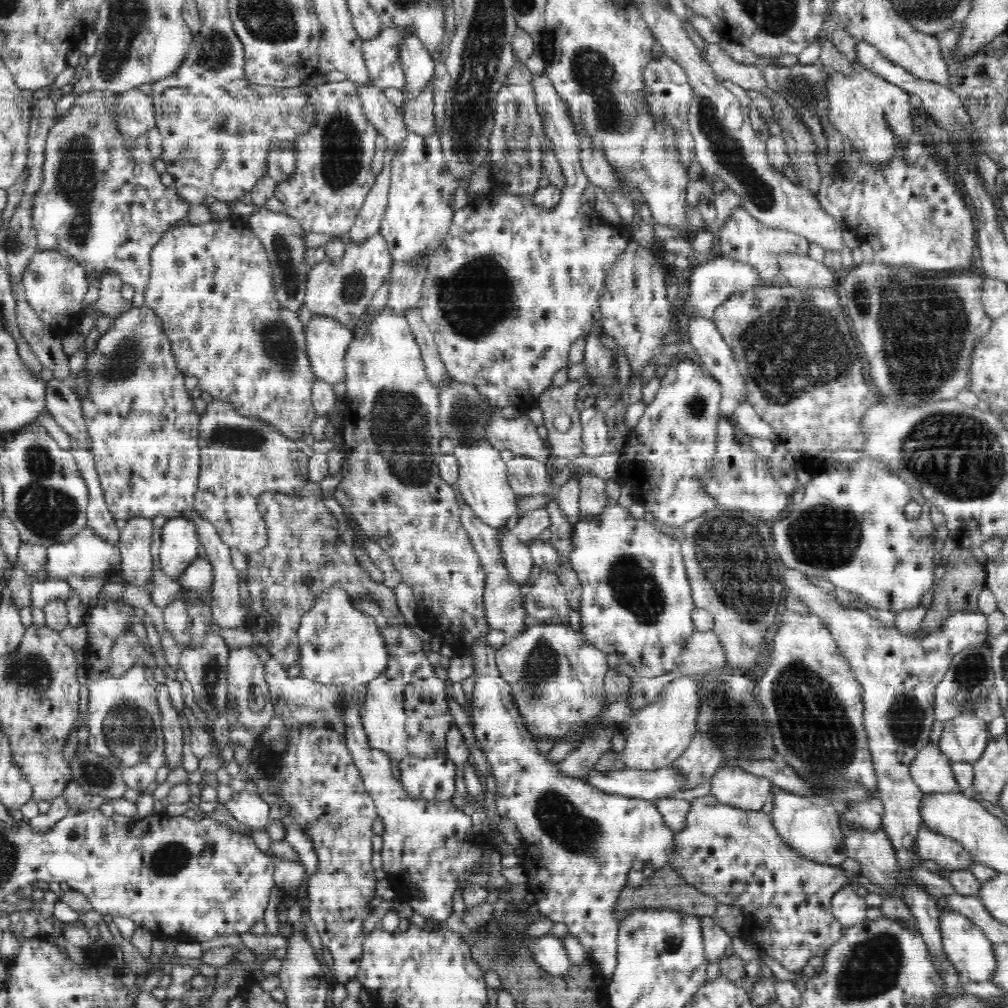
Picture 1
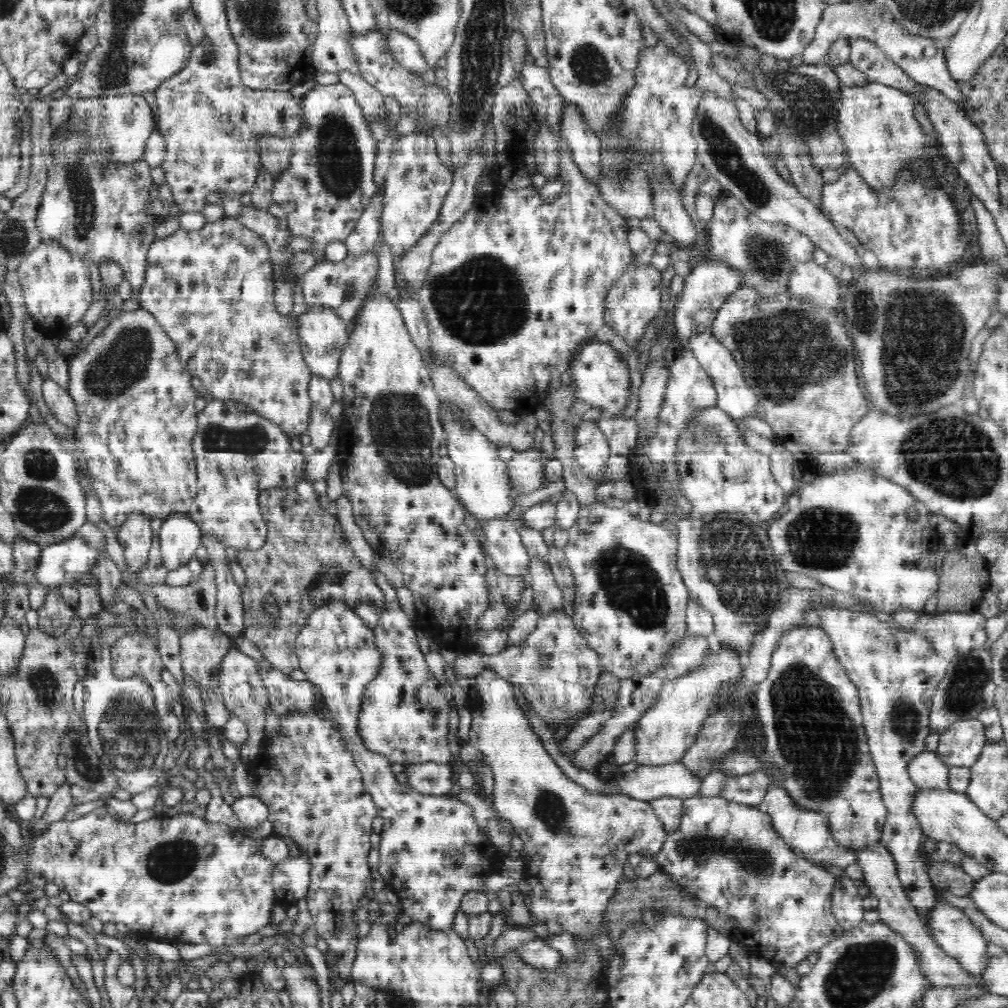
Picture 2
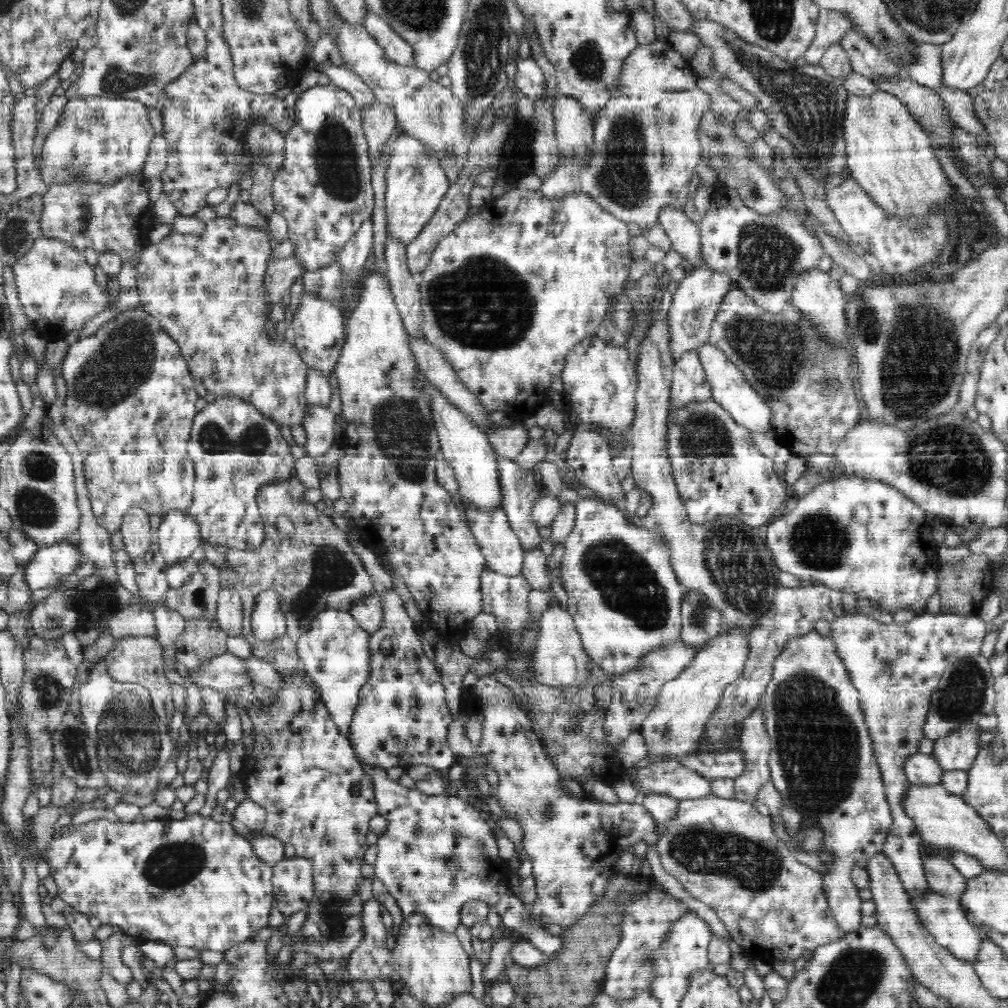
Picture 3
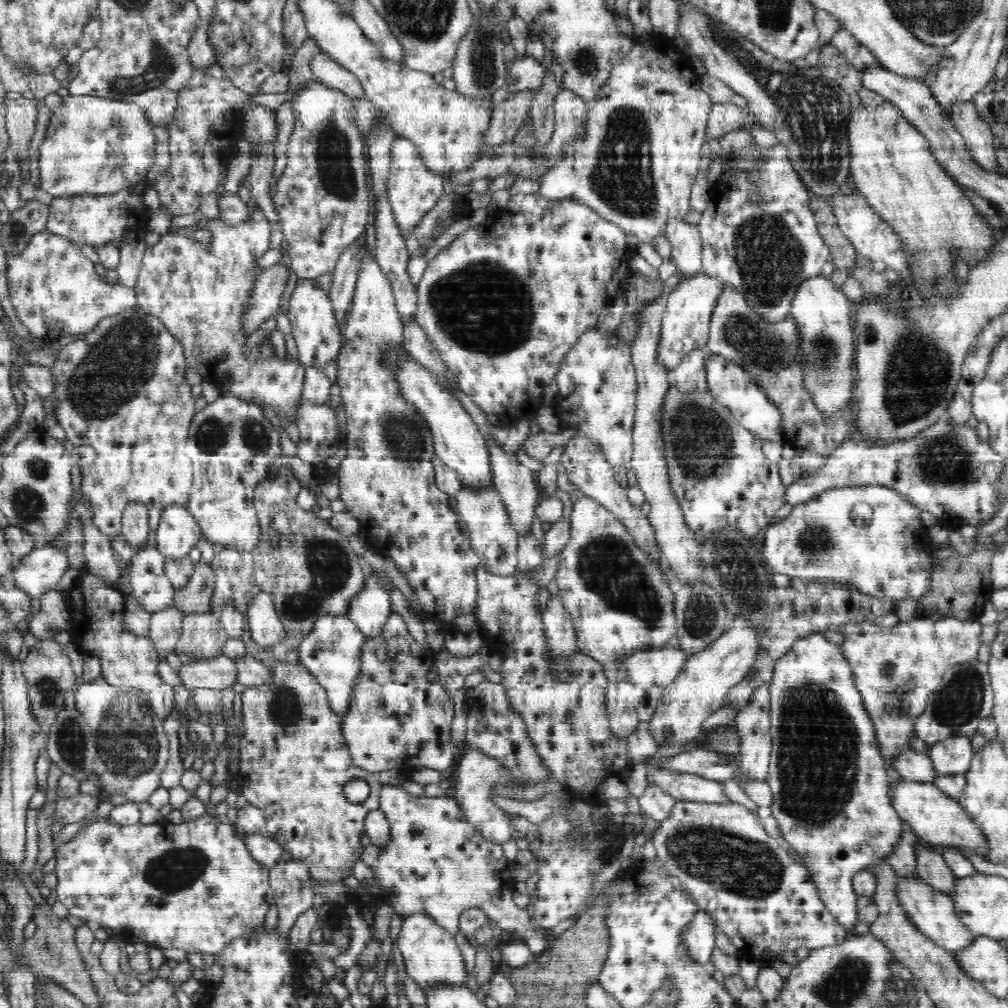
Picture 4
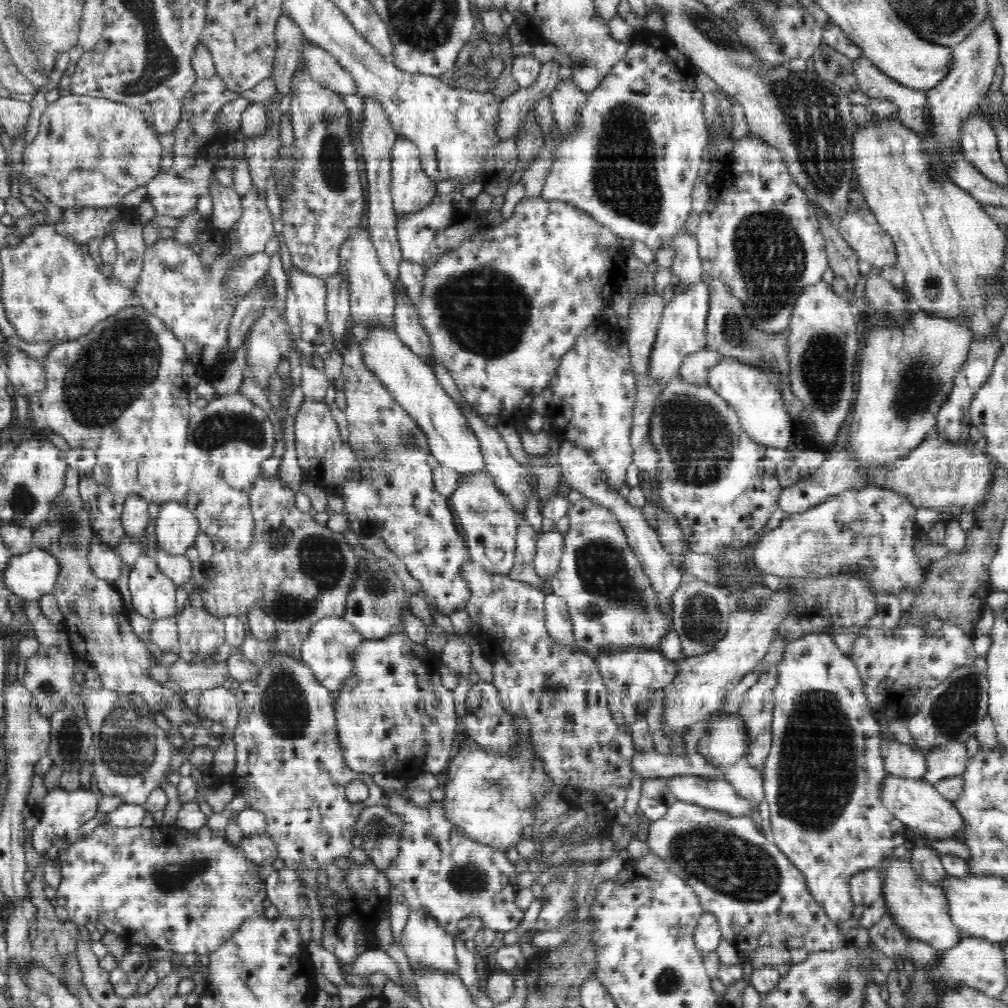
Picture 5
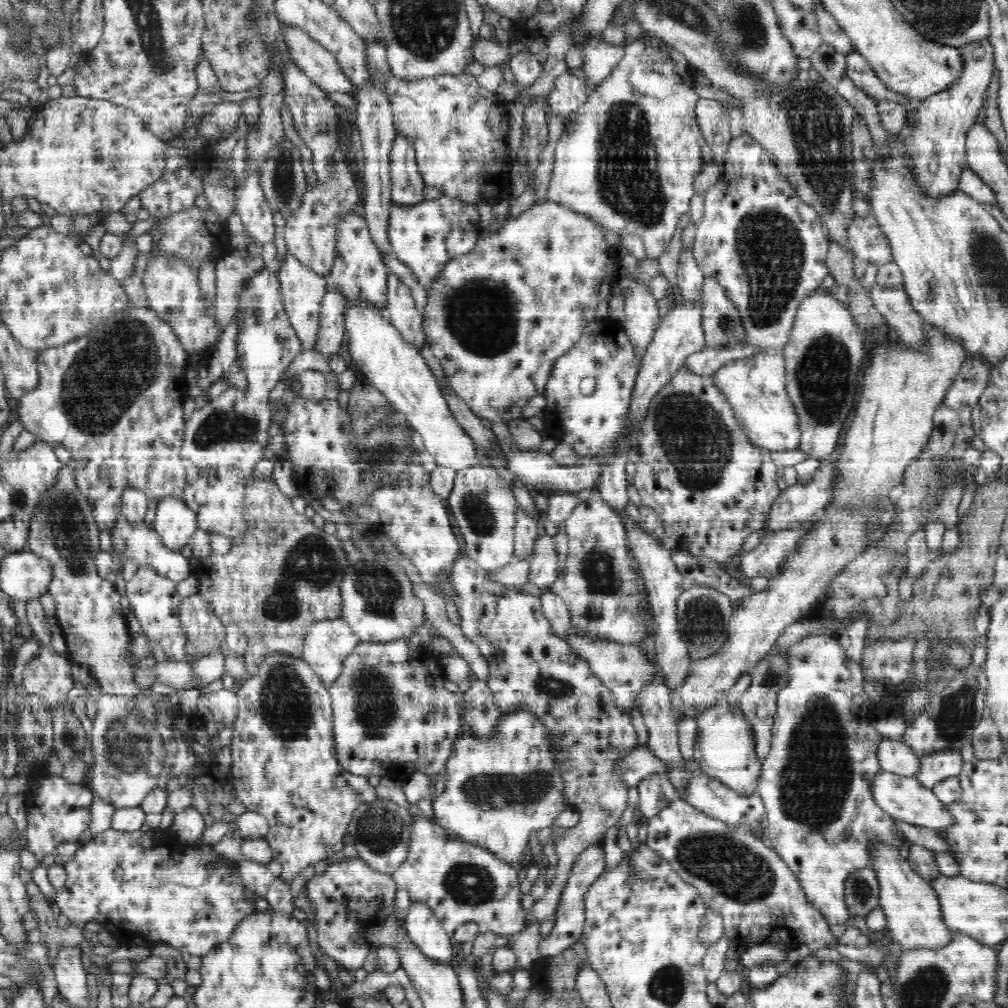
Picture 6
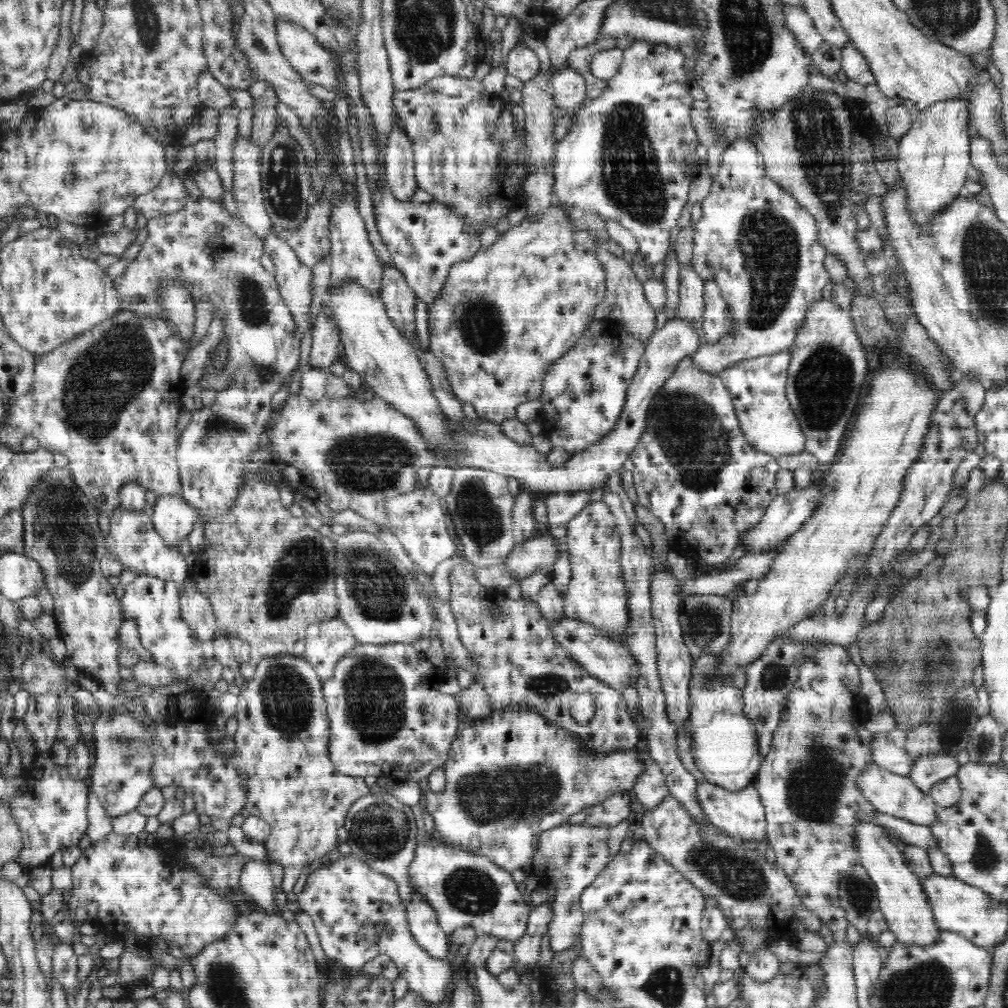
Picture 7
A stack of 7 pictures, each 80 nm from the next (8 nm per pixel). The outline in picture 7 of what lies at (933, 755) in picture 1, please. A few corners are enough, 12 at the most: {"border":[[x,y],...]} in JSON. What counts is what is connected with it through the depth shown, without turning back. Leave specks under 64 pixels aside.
{"border":[[874,733],[873,764],[907,776],[916,762],[888,733]]}

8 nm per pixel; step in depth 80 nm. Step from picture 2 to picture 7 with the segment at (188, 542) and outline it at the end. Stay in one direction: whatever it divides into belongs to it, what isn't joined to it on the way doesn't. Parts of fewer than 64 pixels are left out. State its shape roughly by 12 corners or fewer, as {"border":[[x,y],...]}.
{"border":[[181,496],[157,498],[151,519],[164,542],[188,538],[197,510]]}

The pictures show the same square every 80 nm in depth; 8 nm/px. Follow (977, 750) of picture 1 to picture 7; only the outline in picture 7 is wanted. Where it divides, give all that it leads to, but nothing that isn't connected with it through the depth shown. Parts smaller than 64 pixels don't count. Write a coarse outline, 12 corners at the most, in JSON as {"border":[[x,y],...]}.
{"border":[[956,756],[919,758],[907,777],[924,794],[957,775]]}

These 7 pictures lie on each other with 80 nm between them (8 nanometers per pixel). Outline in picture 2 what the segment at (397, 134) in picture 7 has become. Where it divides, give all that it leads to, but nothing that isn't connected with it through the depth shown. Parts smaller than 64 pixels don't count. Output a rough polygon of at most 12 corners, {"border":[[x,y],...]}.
{"border":[[430,133],[393,141],[380,232],[402,257],[435,225],[453,172]]}

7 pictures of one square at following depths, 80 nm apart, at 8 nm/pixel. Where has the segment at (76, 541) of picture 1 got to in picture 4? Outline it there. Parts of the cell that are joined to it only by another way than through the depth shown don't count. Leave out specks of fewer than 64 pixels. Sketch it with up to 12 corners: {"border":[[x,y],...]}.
{"border":[[47,544],[17,560],[16,588],[36,598],[56,590],[68,557]]}

